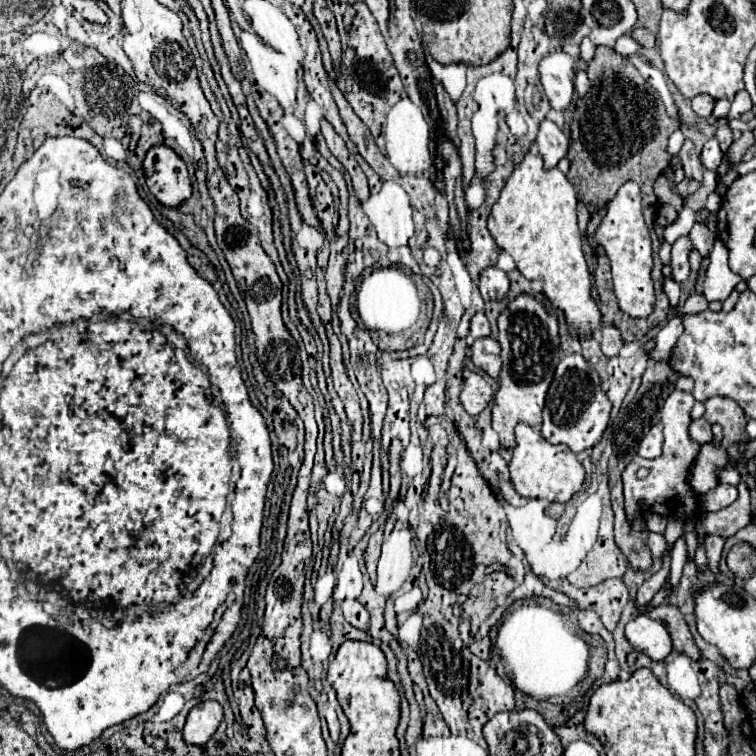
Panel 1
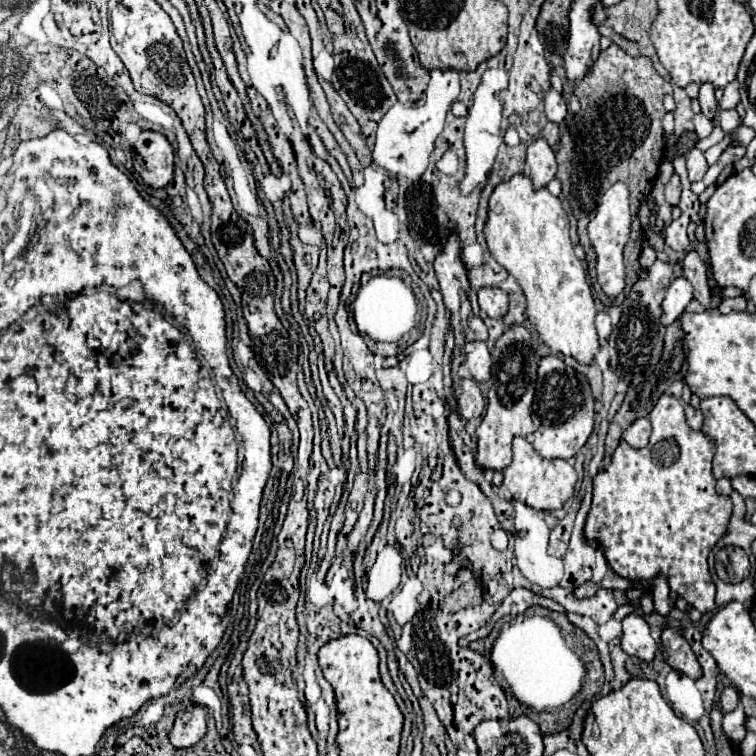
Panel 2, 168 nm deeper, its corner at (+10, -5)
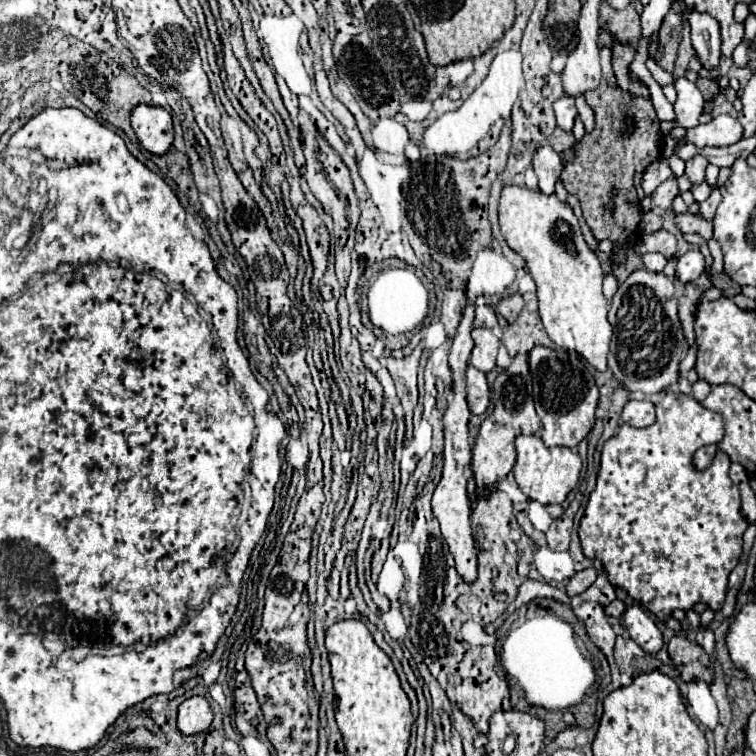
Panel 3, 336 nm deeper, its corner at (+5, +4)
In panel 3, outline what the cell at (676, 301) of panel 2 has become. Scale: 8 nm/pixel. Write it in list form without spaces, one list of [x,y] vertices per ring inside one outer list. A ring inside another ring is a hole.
[[[693,249],[693,251],[685,253],[683,257],[679,257],[675,277],[679,279],[681,285],[689,285],[689,283],[693,283],[695,279],[699,279],[699,275],[701,275],[703,271],[705,271],[703,255],[701,255],[697,249]]]

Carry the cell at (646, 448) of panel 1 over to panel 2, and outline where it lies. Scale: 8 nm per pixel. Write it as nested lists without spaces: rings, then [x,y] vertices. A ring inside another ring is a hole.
[[[638,418],[638,420],[634,420],[634,424],[630,424],[630,428],[626,428],[622,438],[634,448],[644,448],[648,444],[650,430],[652,430],[650,420],[648,418]]]

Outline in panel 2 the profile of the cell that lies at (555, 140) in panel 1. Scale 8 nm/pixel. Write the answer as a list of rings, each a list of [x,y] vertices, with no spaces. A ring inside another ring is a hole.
[[[536,138],[528,146],[526,164],[528,164],[530,180],[532,180],[534,188],[544,188],[556,174],[556,158],[544,138]]]

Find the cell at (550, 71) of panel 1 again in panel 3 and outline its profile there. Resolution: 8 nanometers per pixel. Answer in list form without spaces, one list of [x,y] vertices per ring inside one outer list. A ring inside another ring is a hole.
[[[569,95],[559,97],[559,99],[553,103],[553,109],[555,109],[557,125],[559,125],[561,129],[565,129],[565,131],[571,131],[571,129],[573,129],[573,123],[575,123],[575,117],[577,117],[577,107],[575,107],[573,97],[569,97]]]

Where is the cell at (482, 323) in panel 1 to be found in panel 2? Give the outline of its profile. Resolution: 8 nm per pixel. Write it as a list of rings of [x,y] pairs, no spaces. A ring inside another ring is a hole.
[[[472,316],[468,324],[470,324],[470,328],[468,328],[466,340],[488,340],[488,328],[486,328],[486,324],[482,322],[482,318]]]

